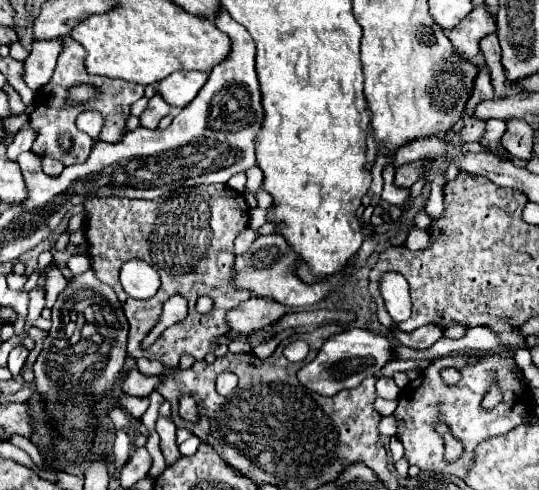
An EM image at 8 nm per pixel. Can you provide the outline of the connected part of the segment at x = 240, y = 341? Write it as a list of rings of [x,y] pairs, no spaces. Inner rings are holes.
[[[249,298],[247,302],[239,304],[239,308],[233,308],[231,314],[225,316],[227,324],[229,324],[229,332],[227,332],[227,338],[229,338],[229,350],[231,352],[249,352],[249,342],[247,338],[273,324],[275,320],[279,320],[281,316],[287,314],[287,306],[283,304],[277,304],[273,300],[267,300],[267,298]]]

